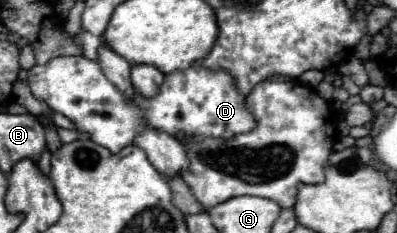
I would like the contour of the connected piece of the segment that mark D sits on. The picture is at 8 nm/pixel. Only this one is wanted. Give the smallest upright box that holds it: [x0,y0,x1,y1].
[28,56,256,152]

